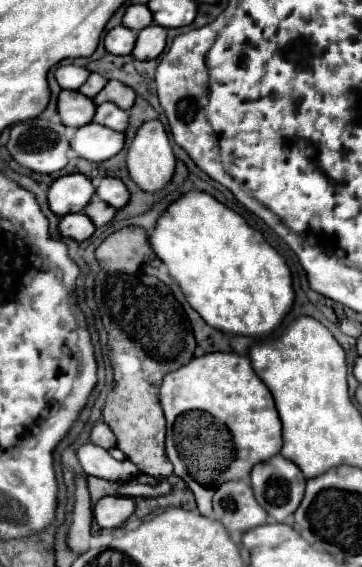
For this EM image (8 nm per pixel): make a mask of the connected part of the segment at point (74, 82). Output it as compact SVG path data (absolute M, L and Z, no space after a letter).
M60 66L56 72L56 82L60 84L60 88L66 88L66 90L78 90L84 80L90 76L90 72L86 68L80 68L80 66Z

